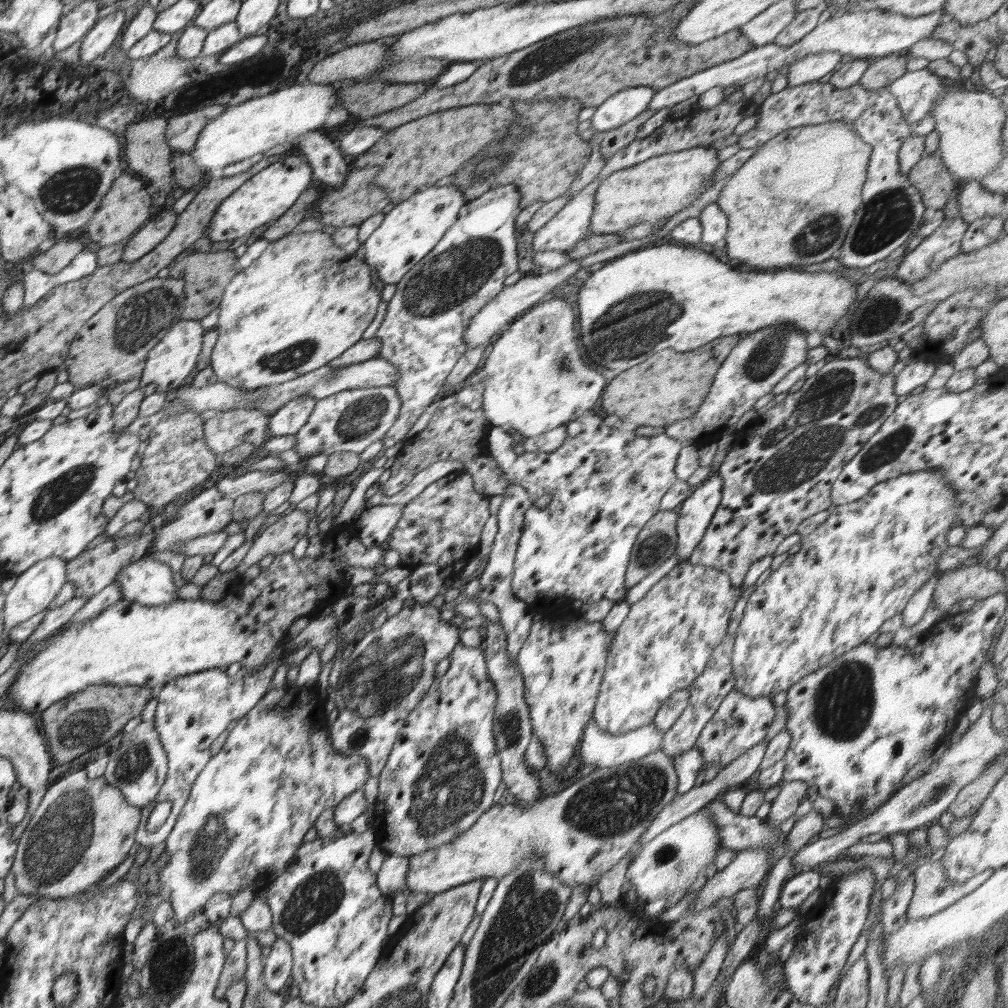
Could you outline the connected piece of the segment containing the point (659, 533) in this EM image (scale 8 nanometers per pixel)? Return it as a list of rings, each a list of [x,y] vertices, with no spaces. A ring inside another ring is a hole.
[[[660,510],[639,532],[625,574],[624,584],[627,588],[638,584],[648,574],[654,572],[662,563],[666,562],[670,556],[675,554],[678,542],[678,516],[673,510]]]

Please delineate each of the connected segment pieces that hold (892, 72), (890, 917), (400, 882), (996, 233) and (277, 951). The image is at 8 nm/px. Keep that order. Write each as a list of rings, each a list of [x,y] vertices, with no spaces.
[[[890,53],[872,59],[859,83],[867,89],[879,89],[888,86],[907,71],[907,59],[906,53]]]
[[[911,874],[896,887],[893,896],[884,898],[882,904],[882,925],[884,932],[892,933],[898,930],[908,920],[906,912],[913,897],[915,889],[915,876]]]
[[[388,855],[376,875],[376,886],[383,894],[393,896],[394,892],[408,895],[405,885],[408,860],[398,855]]]
[[[986,216],[968,224],[961,244],[962,253],[972,253],[994,244],[1004,236],[1004,221],[1001,216]]]
[[[278,938],[272,944],[269,956],[264,960],[261,978],[268,991],[282,992],[291,982],[291,968],[293,963],[289,942]]]

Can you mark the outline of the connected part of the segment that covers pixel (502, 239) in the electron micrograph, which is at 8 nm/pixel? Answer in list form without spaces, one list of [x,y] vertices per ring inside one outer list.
[[[516,185],[494,186],[475,200],[467,202],[459,210],[459,218],[454,221],[444,238],[436,244],[420,263],[410,268],[407,274],[396,284],[396,292],[386,308],[386,316],[378,331],[373,335],[380,342],[376,358],[383,358],[394,365],[398,371],[396,382],[391,386],[400,397],[401,407],[396,422],[383,438],[384,448],[394,446],[405,438],[406,433],[418,420],[418,417],[434,402],[434,396],[442,389],[457,360],[467,351],[463,336],[478,312],[505,287],[508,276],[518,271],[518,256],[515,218],[519,209],[520,195]]]

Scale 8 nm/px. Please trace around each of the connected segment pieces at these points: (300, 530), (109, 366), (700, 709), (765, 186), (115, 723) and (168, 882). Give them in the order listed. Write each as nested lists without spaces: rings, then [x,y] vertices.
[[[294,509],[288,516],[268,526],[259,537],[254,538],[250,550],[245,554],[242,562],[235,568],[240,577],[250,566],[259,564],[267,554],[279,555],[294,548],[294,545],[306,535],[309,518],[308,512]]]
[[[168,276],[167,278],[152,278],[146,283],[142,282],[136,287],[127,288],[128,290],[117,295],[104,312],[96,312],[92,320],[88,320],[88,328],[80,332],[80,340],[72,344],[71,350],[63,360],[68,372],[68,381],[74,385],[75,390],[87,388],[94,385],[98,380],[116,380],[118,382],[129,382],[134,376],[140,377],[140,372],[144,368],[144,360],[147,360],[151,348],[156,346],[164,335],[174,326],[183,320],[182,314],[185,308],[186,294],[183,279],[176,279]]]
[[[726,636],[716,645],[712,651],[706,668],[692,681],[687,688],[689,701],[686,709],[680,714],[678,721],[665,733],[661,743],[661,752],[664,752],[672,761],[684,753],[695,748],[696,741],[700,737],[704,726],[712,719],[714,713],[720,707],[724,697],[733,689],[735,680],[732,674],[731,658],[735,636]]]
[[[844,121],[827,122],[819,125],[808,125],[807,127],[799,126],[787,131],[782,131],[765,142],[744,164],[736,170],[722,188],[718,195],[716,204],[720,210],[728,216],[728,234],[726,234],[726,252],[732,260],[742,260],[748,266],[752,266],[750,270],[760,272],[760,270],[778,270],[778,268],[802,268],[802,266],[810,266],[810,264],[818,264],[824,262],[828,258],[838,256],[838,250],[842,246],[847,234],[848,226],[854,220],[857,208],[861,204],[861,190],[867,177],[867,170],[871,152],[873,148],[871,144],[864,141],[862,137],[855,131],[853,124]]]
[[[97,684],[51,704],[47,711],[37,716],[43,724],[46,732],[44,736],[48,739],[48,748],[54,761],[57,764],[66,764],[92,748],[98,750],[98,746],[114,738],[130,718],[142,715],[152,697],[153,690],[147,686]]]
[[[312,649],[305,656],[305,659],[301,661],[297,680],[292,686],[284,686],[284,696],[280,696],[280,700],[276,700],[276,704],[272,704],[272,692],[268,690],[267,694],[243,718],[233,723],[230,729],[230,736],[228,736],[221,752],[218,752],[216,756],[211,756],[210,761],[196,778],[188,800],[184,803],[173,829],[165,840],[164,854],[168,854],[168,863],[159,871],[158,895],[150,893],[149,900],[145,904],[145,912],[141,916],[133,918],[133,921],[128,924],[128,942],[136,940],[144,923],[148,919],[152,919],[153,912],[168,900],[170,900],[170,906],[175,912],[174,923],[185,924],[188,919],[190,920],[189,916],[194,915],[194,912],[203,911],[208,899],[212,898],[217,892],[229,892],[230,896],[234,898],[238,892],[244,892],[245,890],[253,891],[254,894],[262,891],[285,871],[291,858],[295,856],[296,850],[304,844],[304,834],[313,826],[316,819],[321,815],[321,812],[337,807],[342,802],[342,799],[346,799],[352,795],[352,792],[363,789],[370,778],[370,765],[368,765],[368,761],[364,757],[360,757],[360,755],[344,757],[344,754],[332,749],[330,728],[325,714],[326,700],[320,697],[320,688],[317,686],[317,679],[321,670],[321,656],[318,654],[318,651]]]

